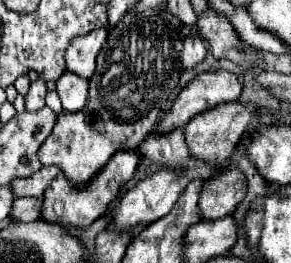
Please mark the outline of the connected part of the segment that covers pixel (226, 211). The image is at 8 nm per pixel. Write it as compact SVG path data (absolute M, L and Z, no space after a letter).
M228 169L204 181L200 191L200 219L214 221L230 215L234 207L244 199L246 179L238 169Z

